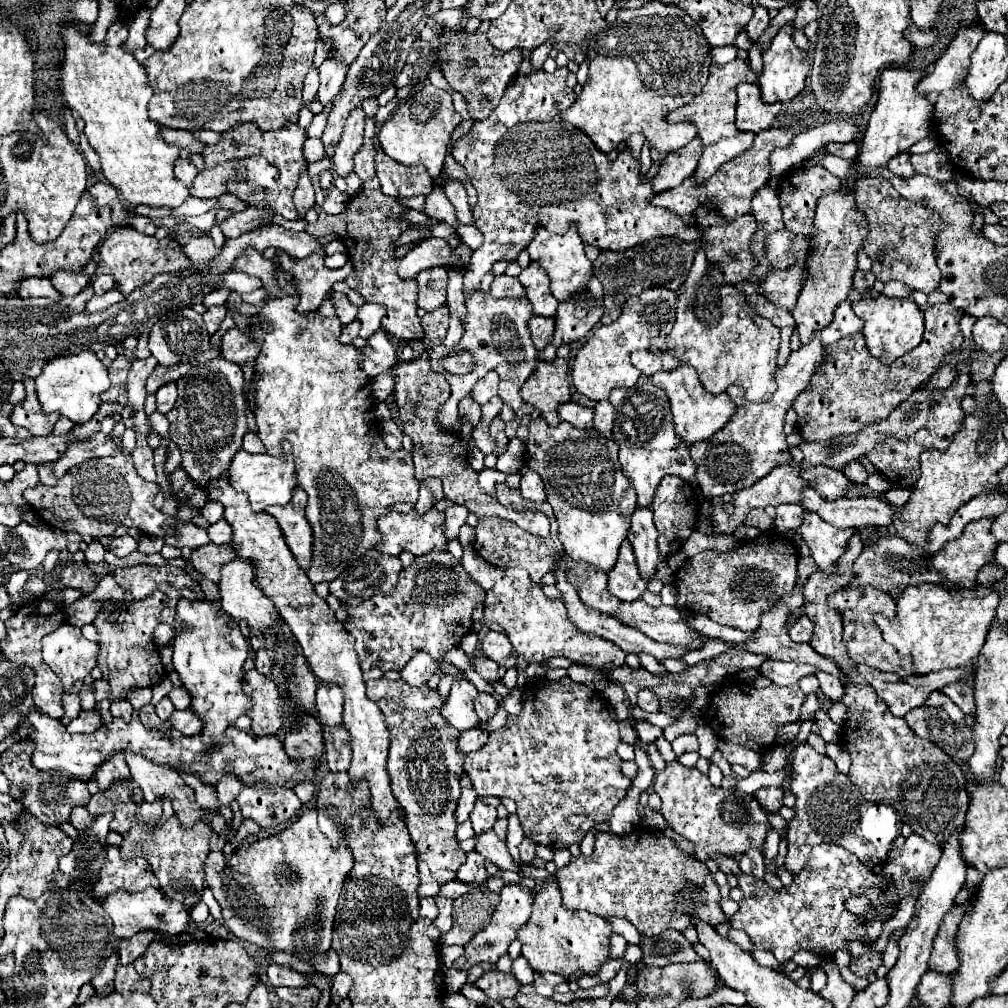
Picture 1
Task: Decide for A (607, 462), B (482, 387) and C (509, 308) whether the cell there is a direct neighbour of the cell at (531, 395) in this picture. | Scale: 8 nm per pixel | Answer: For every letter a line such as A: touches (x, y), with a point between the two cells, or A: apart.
A: touches (548, 423)
B: apart
C: touches (525, 381)

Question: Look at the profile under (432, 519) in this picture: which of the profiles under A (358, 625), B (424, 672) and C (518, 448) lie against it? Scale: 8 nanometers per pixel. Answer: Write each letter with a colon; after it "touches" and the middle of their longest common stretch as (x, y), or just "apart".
A: touches (430, 551)
B: apart
C: apart

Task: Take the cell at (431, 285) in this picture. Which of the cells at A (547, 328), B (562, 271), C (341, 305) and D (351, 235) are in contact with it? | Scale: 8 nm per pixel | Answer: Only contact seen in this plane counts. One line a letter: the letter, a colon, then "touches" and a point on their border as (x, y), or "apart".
A: apart
B: apart
C: apart
D: touches (416, 293)

